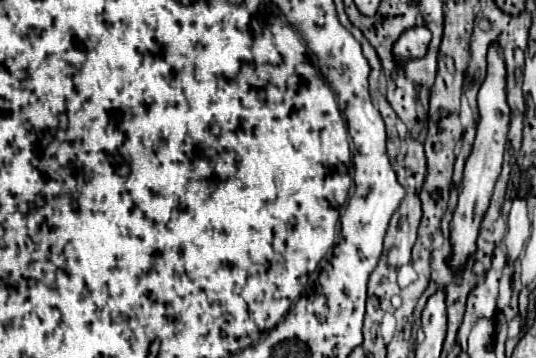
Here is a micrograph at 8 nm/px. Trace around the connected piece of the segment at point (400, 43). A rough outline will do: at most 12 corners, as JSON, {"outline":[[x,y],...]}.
{"outline":[[425,26],[409,28],[393,44],[397,64],[423,58],[431,32]]}

